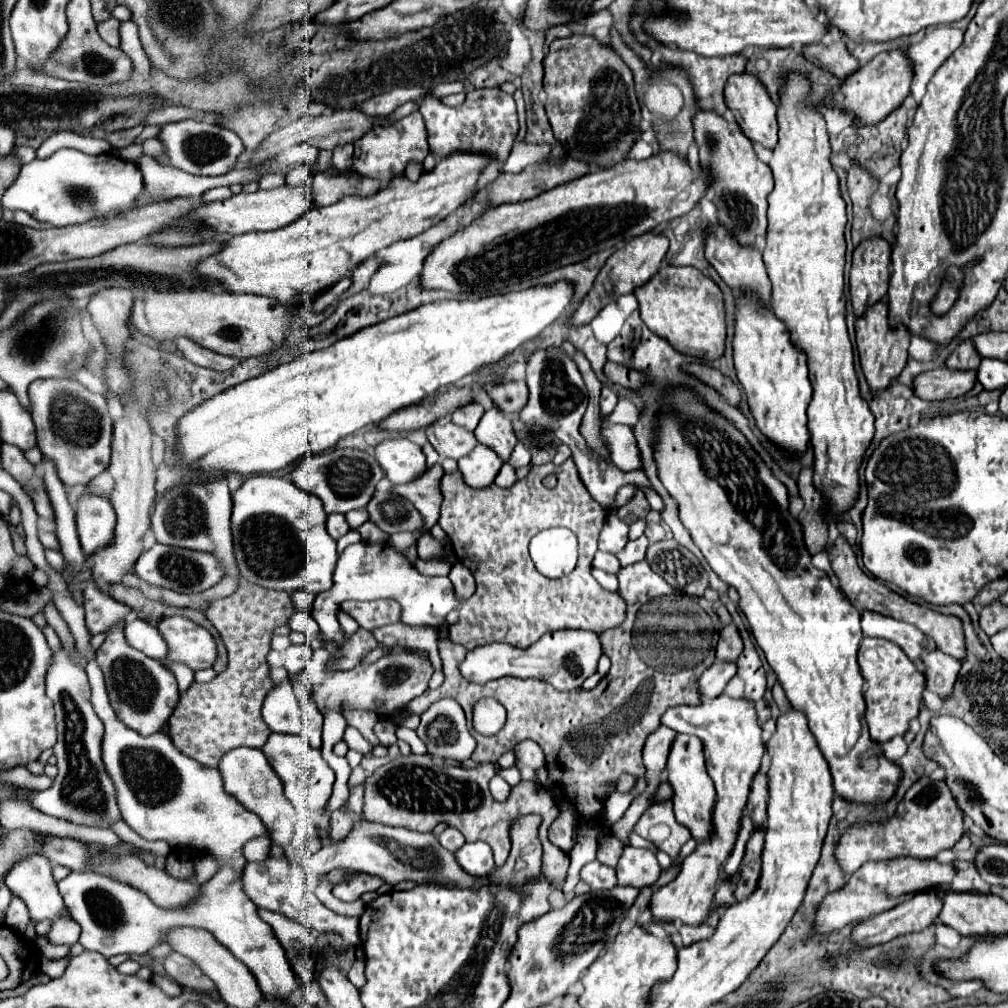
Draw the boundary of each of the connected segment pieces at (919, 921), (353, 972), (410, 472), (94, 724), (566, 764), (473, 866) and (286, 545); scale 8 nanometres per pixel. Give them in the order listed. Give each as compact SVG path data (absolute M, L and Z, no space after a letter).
M919 892L893 910L871 916L853 930L853 942L859 946L885 944L895 936L929 928L941 912L941 892Z
M355 960L353 962L353 966L351 966L351 970L349 970L349 980L357 986L357 988L361 988L361 984L363 984L363 968L365 968L365 964L361 962L361 960Z
M405 436L383 440L375 446L375 458L393 484L405 484L425 472L425 454Z
M65 648L53 654L53 664L47 672L47 696L53 700L57 714L57 744L53 746L53 752L57 756L59 774L49 790L33 792L31 806L43 814L63 818L73 824L109 828L121 818L121 814L115 802L113 784L101 762L103 724L89 702L87 674L73 664Z
M645 560L621 568L617 572L617 578L619 578L619 594L627 602L627 616L625 616L625 624L605 630L601 634L603 652L611 658L611 670L607 672L607 676L603 676L603 680L593 690L575 688L569 692L559 692L545 682L519 680L511 676L493 680L491 684L483 684L483 686L471 684L459 672L459 664L465 658L465 650L453 644L451 640L439 638L439 652L441 652L441 660L445 668L445 682L437 690L427 690L417 700L411 700L405 708L399 708L397 712L393 712L393 716L389 716L389 722L399 724L405 716L413 716L413 714L421 716L429 708L429 704L445 696L457 700L463 706L467 720L471 722L471 708L479 698L485 698L485 696L497 698L507 708L507 724L495 736L481 736L473 732L473 738L477 740L477 748L471 760L493 762L505 750L513 750L517 742L531 738L539 742L543 752L547 752L545 766L547 766L549 782L565 790L577 814L583 816L587 826L595 818L605 820L603 810L605 810L609 784L617 784L621 774L631 774L631 776L645 774L645 766L641 760L643 744L647 736L661 726L661 712L679 704L691 704L691 706L701 704L701 694L697 692L697 680L699 680L697 672L703 672L713 662L709 658L701 658L701 662L695 658L691 666L689 664L685 666L685 660L681 662L681 644L679 648L673 648L671 644L653 646L653 652L649 648L647 658L637 656L637 652L633 652L633 642L631 642L635 616L643 602L647 602L649 598L665 596L663 580L657 578L657 574L649 568Z
M485 842L465 844L463 848L457 850L455 858L463 870L467 870L469 874L475 874L475 876L489 874L495 868L493 852Z
M249 476L233 494L233 546L241 578L269 590L309 590L313 596L333 584L337 564L335 540L325 530L325 510L317 496L301 492L289 478Z

